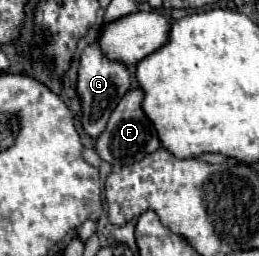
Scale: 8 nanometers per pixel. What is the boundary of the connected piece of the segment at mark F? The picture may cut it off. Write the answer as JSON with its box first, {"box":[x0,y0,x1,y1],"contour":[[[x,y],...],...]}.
{"box":[96,89,160,169],"contour":[[[140,89],[128,91],[124,95],[124,99],[120,99],[118,107],[112,111],[110,121],[106,125],[106,131],[96,141],[96,153],[100,155],[102,161],[108,161],[114,169],[120,169],[124,165],[136,163],[144,155],[148,155],[148,153],[152,153],[152,151],[156,151],[160,147],[156,129],[152,127],[152,123],[144,115],[140,103],[142,103],[142,91]]]}

